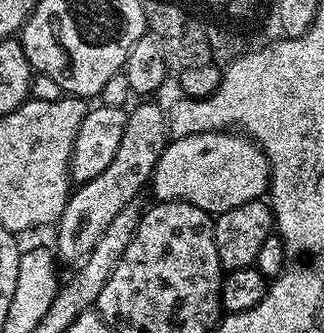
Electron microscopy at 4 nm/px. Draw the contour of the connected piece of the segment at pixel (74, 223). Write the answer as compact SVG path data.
M139 102L127 113L125 134L121 134L121 142L117 145L117 154L113 154L113 162L97 174L97 178L80 183L67 198L67 205L57 222L54 251L58 259L82 261L97 246L101 234L109 227L109 222L121 214L126 204L136 199L142 188L146 189L151 183L151 175L155 172L161 154L169 143L167 115L151 102Z

